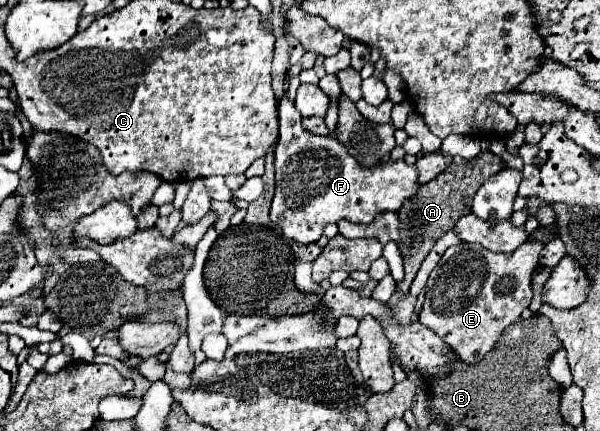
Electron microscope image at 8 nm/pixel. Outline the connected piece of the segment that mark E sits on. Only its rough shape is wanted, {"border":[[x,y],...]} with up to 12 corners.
{"border":[[542,243],[448,247],[420,323],[478,363],[530,305]]}

